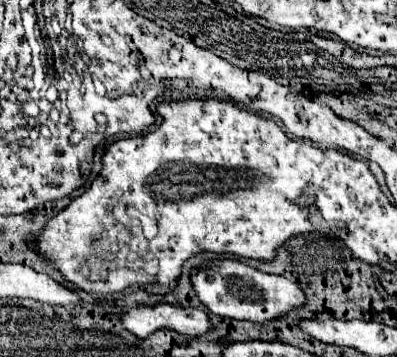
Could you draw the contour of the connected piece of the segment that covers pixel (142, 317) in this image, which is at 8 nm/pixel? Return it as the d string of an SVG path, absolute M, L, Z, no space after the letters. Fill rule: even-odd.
M139 303L129 311L125 311L119 319L123 327L127 327L127 331L143 339L155 333L157 329L175 329L177 333L195 337L211 329L209 317L201 309L185 309L169 303L157 303L157 305Z

